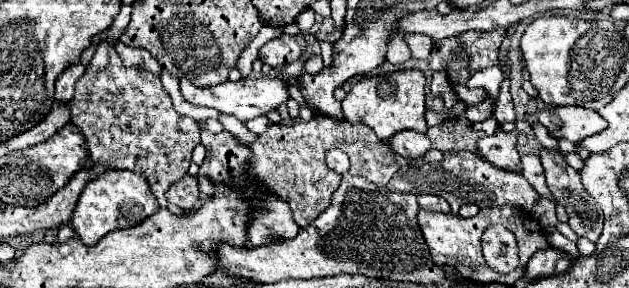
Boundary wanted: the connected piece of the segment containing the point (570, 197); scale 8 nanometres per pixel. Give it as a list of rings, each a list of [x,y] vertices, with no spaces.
[[[544,148],[544,150],[540,152],[540,160],[542,160],[542,166],[544,166],[546,184],[548,184],[550,192],[552,192],[552,196],[554,196],[554,200],[556,200],[558,204],[562,204],[562,206],[566,208],[566,212],[568,212],[568,224],[570,224],[570,228],[572,228],[578,236],[588,238],[590,242],[596,242],[598,236],[600,236],[600,232],[602,232],[604,216],[602,216],[600,208],[598,208],[596,200],[594,200],[590,194],[586,194],[586,190],[584,190],[584,186],[582,186],[582,182],[580,182],[580,174],[578,174],[574,168],[570,168],[570,166],[566,164],[566,160],[562,158],[560,152],[546,150],[546,148]]]

